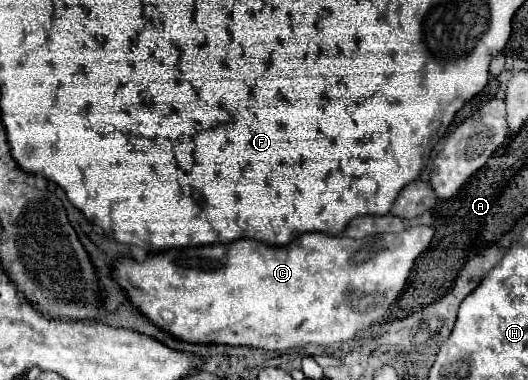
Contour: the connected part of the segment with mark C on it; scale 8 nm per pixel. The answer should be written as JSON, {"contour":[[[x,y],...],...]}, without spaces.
{"contour":[[[411,226],[397,234],[375,234],[359,240],[345,234],[327,236],[323,232],[311,232],[283,248],[259,244],[255,240],[235,240],[229,244],[199,248],[171,248],[149,256],[143,264],[135,260],[119,260],[113,276],[145,316],[165,332],[187,342],[215,342],[263,350],[301,348],[305,344],[331,346],[351,340],[359,330],[369,328],[385,316],[403,292],[405,282],[411,276],[411,264],[419,258],[417,254],[423,254],[429,248],[433,234],[433,226]]]}

